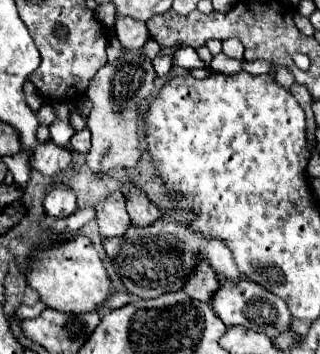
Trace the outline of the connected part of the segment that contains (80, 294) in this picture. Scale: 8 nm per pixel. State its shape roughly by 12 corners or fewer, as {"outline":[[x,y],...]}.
{"outline":[[87,236],[37,250],[27,282],[67,314],[99,308],[107,270]]}

